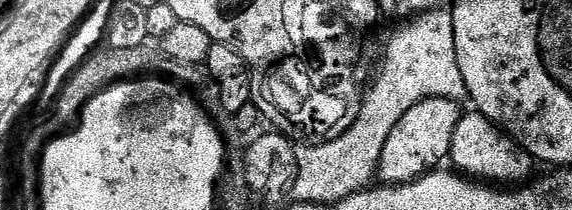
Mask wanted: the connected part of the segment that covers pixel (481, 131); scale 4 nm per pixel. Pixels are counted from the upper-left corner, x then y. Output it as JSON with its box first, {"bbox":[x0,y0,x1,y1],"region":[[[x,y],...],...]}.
{"bbox":[449,111,536,187],"region":[[[477,111],[463,112],[462,118],[452,131],[449,164],[459,174],[465,175],[479,183],[493,183],[498,187],[514,187],[525,182],[526,177],[536,168],[536,162],[529,151],[520,147],[499,125],[489,121],[483,113]]]}

